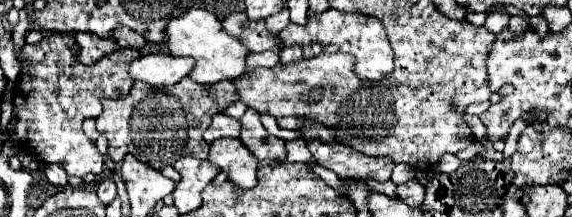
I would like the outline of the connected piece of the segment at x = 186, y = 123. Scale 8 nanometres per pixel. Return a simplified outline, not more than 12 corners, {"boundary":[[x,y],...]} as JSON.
{"boundary":[[231,81],[135,83],[95,121],[115,163],[207,159]]}

